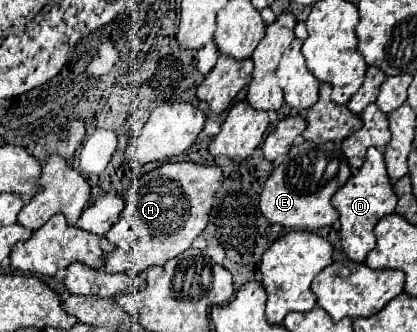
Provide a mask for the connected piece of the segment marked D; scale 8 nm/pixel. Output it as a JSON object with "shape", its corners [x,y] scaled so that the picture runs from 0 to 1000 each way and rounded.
{"shape":[[[887,443],[873,479],[873,497],[796,593],[796,623],[815,642],[815,738],[825,768],[839,786],[873,792],[878,768],[902,738],[897,678],[906,672],[911,654],[945,642],[950,605],[954,599],[940,575],[940,545],[930,539],[930,521],[926,521],[921,473],[902,443]]]}

